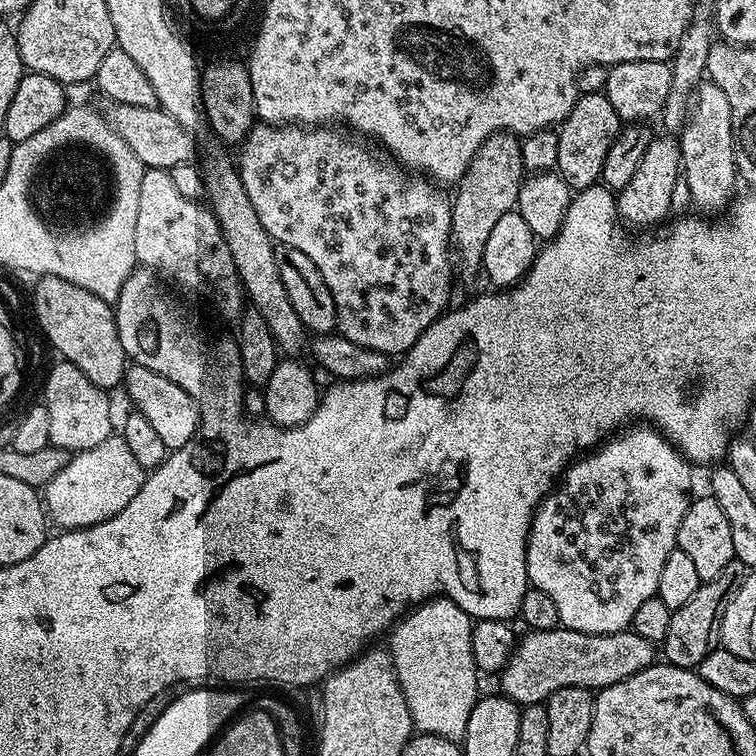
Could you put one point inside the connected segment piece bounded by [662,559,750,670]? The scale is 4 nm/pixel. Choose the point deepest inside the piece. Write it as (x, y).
(695, 627)

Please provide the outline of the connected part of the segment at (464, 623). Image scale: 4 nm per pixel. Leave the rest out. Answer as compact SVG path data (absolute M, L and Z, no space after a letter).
M441 594L434 600L426 600L417 604L391 629L392 668L400 683L402 694L406 698L406 706L412 715L413 725L421 733L429 736L441 736L447 740L463 741L466 724L470 722L470 710L474 710L480 684L476 681L478 669L474 662L474 646L472 645L472 617L462 610L453 600Z

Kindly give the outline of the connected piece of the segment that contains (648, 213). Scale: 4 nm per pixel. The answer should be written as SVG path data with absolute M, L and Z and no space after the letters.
M657 135L646 146L646 154L642 154L642 162L638 162L638 170L634 178L624 188L619 189L616 198L616 210L625 225L633 224L636 228L648 228L659 225L660 220L672 208L672 195L676 192L676 183L682 180L682 161L680 158L679 139Z

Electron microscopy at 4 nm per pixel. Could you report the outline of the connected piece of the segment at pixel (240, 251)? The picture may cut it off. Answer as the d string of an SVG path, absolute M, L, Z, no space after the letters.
M208 156L202 163L202 175L207 207L216 215L226 246L230 246L230 258L234 258L247 299L248 296L252 299L251 307L256 308L265 319L281 353L300 354L296 352L304 348L306 329L298 314L294 314L294 306L290 306L290 297L286 295L286 286L282 286L282 278L278 278L278 264L274 262L276 244L266 226L262 226L258 214L254 214L254 206L246 195L246 186L242 186L239 167L224 156Z

